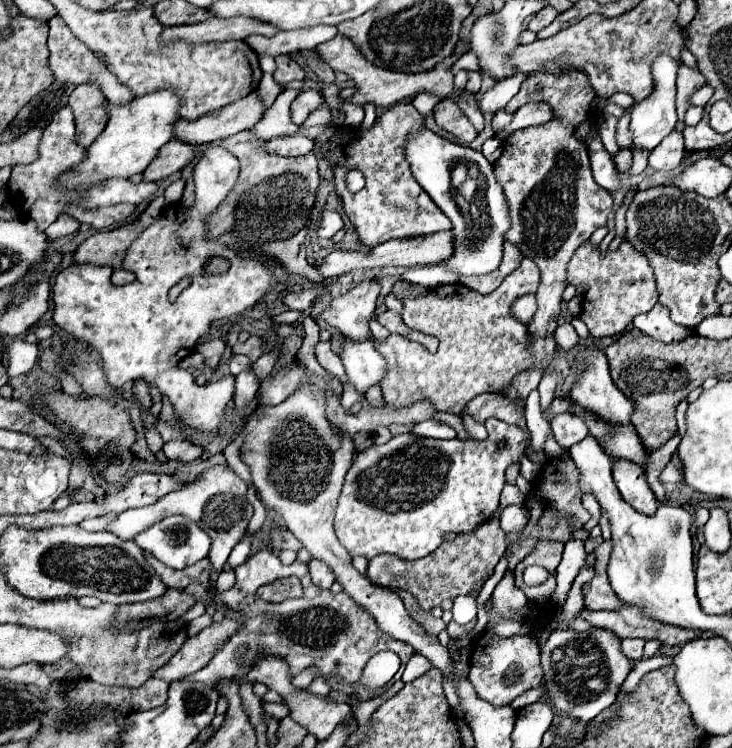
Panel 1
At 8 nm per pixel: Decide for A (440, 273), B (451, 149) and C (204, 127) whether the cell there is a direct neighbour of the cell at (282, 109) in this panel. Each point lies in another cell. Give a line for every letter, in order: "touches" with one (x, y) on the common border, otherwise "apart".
A: apart
B: apart
C: touches (259, 120)

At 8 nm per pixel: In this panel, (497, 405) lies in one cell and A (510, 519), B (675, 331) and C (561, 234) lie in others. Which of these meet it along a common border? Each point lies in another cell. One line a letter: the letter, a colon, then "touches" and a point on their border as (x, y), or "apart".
A: apart
B: apart
C: touches (512, 399)

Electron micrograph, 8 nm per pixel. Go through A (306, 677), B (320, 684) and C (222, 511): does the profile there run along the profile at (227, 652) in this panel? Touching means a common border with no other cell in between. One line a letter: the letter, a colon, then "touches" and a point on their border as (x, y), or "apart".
A: touches (305, 668)
B: touches (325, 681)
C: touches (212, 564)

